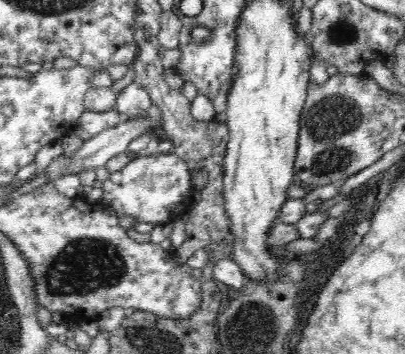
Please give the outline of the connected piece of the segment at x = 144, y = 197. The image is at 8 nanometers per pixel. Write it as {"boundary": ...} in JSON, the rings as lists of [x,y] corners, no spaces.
{"boundary":[[[174,152],[139,156],[121,170],[112,172],[103,183],[103,205],[109,205],[119,215],[127,215],[138,222],[166,225],[179,219],[192,207],[195,187],[191,183],[192,170]]]}

